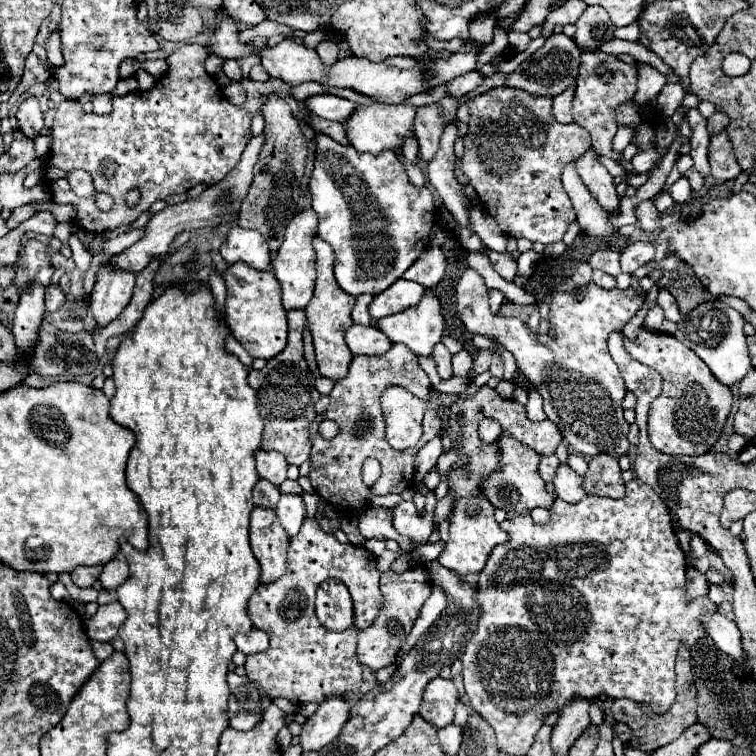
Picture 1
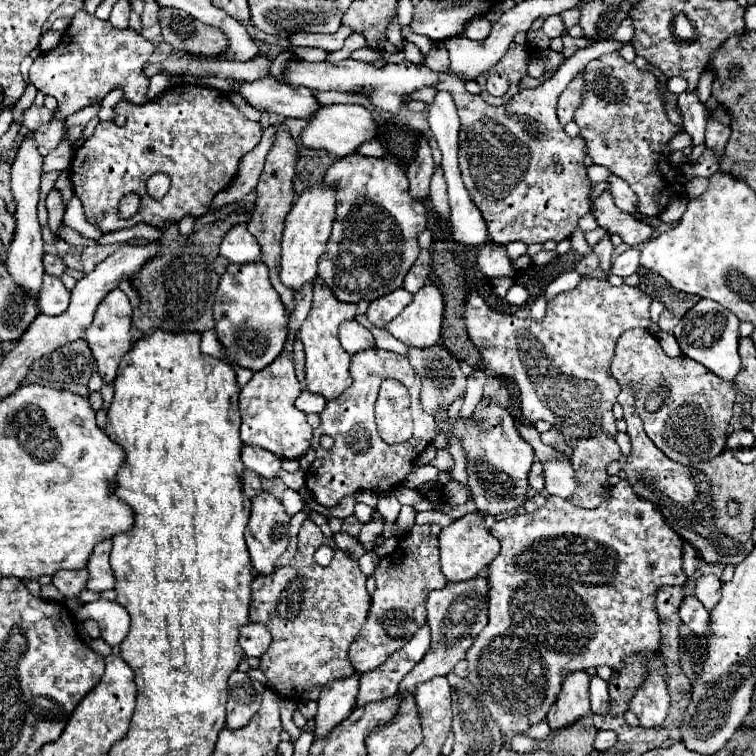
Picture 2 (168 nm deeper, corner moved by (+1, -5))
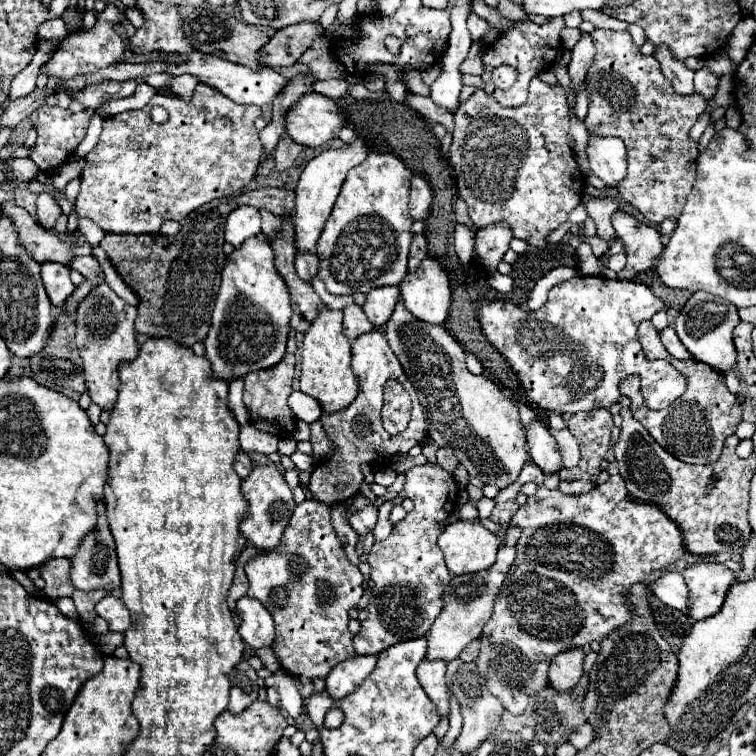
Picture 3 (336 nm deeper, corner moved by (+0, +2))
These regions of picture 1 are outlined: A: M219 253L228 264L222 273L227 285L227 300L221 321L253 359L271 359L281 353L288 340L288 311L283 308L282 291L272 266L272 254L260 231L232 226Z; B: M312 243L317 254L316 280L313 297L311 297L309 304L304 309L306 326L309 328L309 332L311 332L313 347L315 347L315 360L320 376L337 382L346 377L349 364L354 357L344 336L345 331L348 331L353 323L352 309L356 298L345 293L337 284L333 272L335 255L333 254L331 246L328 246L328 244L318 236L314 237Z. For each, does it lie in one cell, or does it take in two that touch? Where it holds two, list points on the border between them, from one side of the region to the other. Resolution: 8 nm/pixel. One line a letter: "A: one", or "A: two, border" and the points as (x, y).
A: two, border (228, 265), (233, 262), (242, 261), (255, 269), (270, 268)
B: one

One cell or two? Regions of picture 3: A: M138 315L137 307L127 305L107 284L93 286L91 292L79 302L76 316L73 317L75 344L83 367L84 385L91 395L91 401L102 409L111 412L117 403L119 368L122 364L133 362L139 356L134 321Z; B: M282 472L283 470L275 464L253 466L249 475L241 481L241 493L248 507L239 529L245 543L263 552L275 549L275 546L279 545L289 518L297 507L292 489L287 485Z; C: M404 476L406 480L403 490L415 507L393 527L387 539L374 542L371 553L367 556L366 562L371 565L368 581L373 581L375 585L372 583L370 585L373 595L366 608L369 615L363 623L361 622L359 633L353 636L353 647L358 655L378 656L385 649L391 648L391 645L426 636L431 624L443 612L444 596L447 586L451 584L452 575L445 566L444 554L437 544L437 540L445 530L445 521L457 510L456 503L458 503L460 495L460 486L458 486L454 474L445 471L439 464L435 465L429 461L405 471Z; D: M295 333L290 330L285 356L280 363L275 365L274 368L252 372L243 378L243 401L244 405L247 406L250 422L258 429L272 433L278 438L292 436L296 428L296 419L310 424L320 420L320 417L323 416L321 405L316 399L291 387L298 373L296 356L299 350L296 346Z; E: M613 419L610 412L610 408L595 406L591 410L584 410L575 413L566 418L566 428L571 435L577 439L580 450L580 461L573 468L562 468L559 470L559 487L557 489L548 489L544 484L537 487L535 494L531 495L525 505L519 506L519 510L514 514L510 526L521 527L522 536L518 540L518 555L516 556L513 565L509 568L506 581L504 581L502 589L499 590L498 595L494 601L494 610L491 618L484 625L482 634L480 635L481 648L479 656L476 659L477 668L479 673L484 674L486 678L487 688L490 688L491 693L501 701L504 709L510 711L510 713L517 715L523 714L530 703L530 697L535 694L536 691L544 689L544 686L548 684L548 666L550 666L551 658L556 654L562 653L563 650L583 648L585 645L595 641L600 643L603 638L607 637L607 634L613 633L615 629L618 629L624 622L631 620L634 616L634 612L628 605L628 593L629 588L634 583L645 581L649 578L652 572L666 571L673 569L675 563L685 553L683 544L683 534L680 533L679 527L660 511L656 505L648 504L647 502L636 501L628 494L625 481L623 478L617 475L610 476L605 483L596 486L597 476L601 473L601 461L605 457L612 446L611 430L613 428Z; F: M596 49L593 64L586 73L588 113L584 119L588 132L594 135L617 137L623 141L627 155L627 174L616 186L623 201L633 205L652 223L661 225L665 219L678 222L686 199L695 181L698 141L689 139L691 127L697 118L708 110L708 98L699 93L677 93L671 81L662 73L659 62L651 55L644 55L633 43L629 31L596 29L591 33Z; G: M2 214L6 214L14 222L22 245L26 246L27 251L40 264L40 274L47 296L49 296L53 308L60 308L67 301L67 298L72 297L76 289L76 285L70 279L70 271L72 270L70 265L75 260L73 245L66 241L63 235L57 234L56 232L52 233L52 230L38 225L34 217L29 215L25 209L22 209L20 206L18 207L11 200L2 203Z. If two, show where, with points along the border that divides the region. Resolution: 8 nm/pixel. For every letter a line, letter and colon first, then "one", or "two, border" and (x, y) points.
A: one
B: one
C: one
D: two, border (293, 389), (286, 397), (286, 404), (296, 418)
E: two, border (596, 486), (591, 490), (581, 493), (568, 493), (557, 488)
F: one
G: two, border (40, 264), (46, 260), (51, 260), (69, 266)

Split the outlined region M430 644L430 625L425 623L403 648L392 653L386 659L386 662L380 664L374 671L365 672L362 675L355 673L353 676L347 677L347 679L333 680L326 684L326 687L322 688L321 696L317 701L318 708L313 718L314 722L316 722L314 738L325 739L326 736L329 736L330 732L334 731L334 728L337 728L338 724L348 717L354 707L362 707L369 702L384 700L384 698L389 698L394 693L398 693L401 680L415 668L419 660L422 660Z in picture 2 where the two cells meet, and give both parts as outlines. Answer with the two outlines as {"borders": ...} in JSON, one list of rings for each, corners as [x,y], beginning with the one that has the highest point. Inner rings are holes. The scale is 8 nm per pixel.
{"borders":[[[[425,623],[409,642],[400,650],[392,653],[385,663],[380,664],[374,671],[361,675],[355,707],[384,700],[398,693],[401,680],[415,668],[419,660],[422,660],[430,644],[430,625]]],[[[355,673],[347,679],[333,680],[322,688],[318,708],[314,715],[314,738],[325,739],[337,728],[355,707],[359,691],[360,673]]]]}

